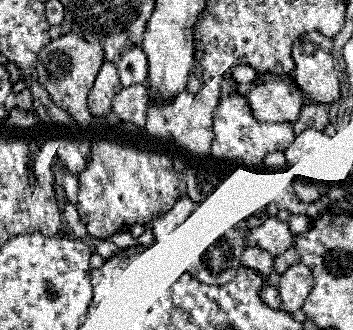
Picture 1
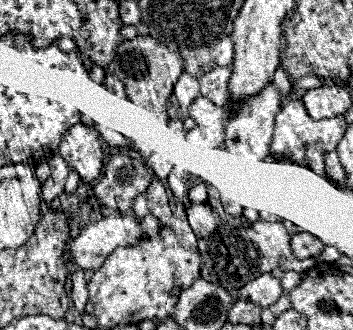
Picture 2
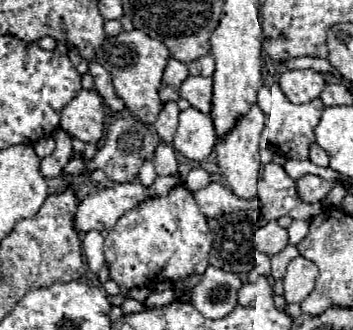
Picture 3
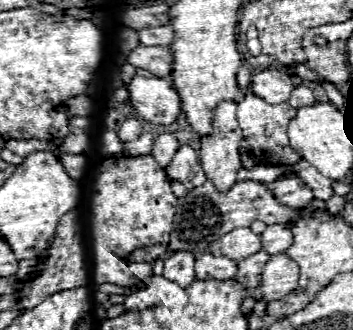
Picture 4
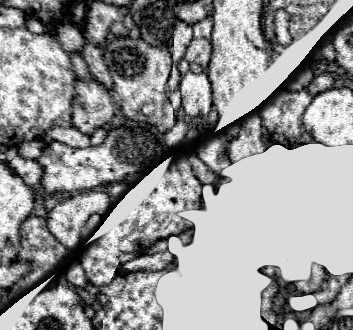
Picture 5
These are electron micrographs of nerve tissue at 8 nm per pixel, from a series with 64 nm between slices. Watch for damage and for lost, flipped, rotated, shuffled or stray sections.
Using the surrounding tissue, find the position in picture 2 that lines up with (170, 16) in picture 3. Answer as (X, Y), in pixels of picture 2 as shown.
(187, 25)

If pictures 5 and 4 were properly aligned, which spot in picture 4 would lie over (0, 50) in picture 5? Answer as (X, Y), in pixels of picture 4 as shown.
(20, 30)

